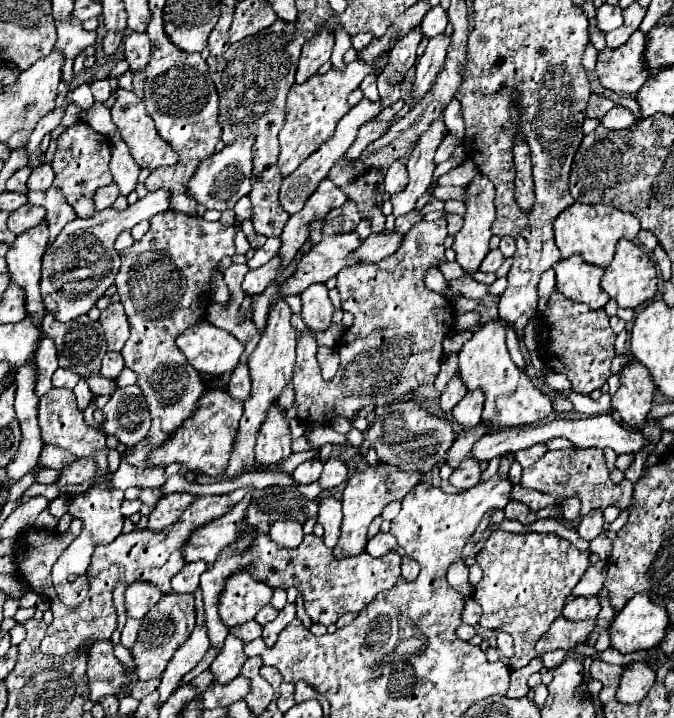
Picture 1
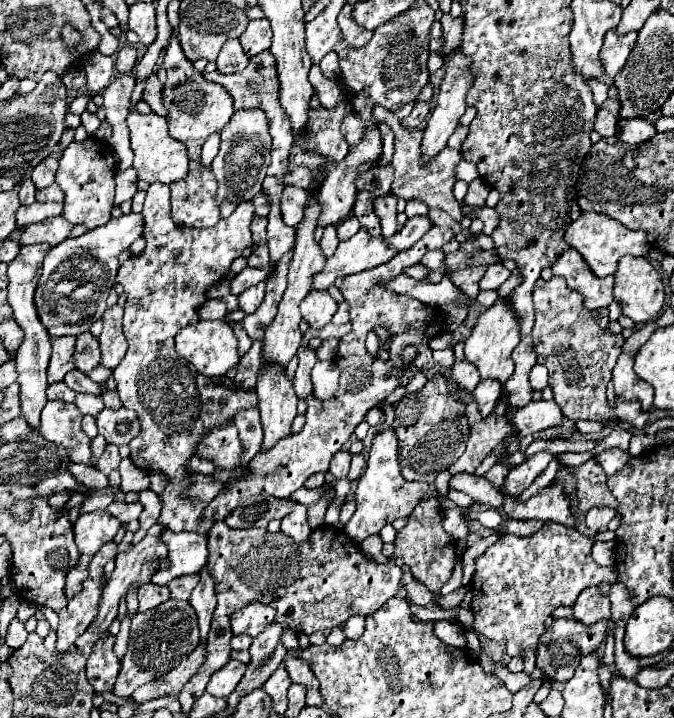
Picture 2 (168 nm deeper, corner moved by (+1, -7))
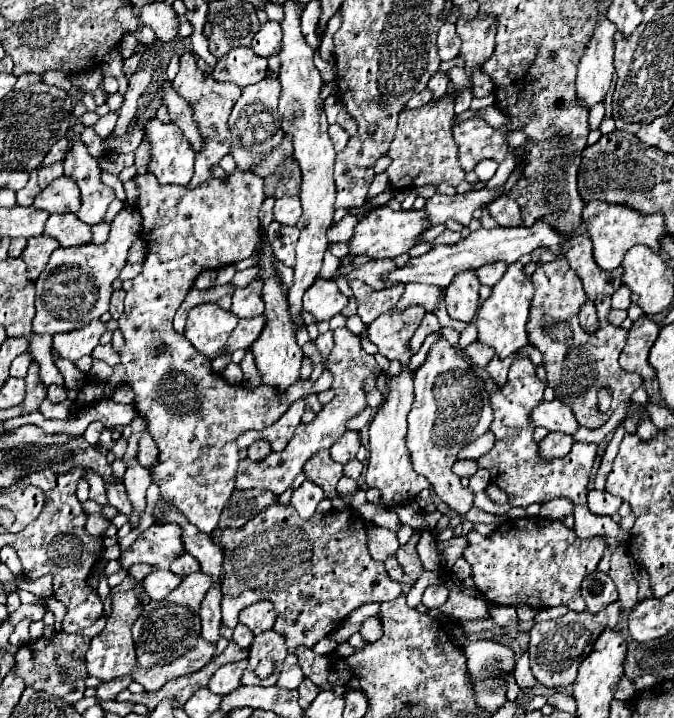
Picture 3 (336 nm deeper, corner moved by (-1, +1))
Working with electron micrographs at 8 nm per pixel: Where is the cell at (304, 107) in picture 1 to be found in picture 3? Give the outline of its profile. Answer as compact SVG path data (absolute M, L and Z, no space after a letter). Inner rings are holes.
M337 123L329 125L329 137L331 137L331 141L333 141L337 153L339 153L339 151L347 145L347 141L349 141L349 133L347 133L341 125L337 125Z

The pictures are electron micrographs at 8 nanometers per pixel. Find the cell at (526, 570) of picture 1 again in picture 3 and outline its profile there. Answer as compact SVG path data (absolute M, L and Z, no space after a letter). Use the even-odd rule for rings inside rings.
M523 517L523 519L507 519L501 523L491 535L479 535L477 531L471 531L467 535L467 549L463 551L463 557L471 563L471 575L475 581L475 587L483 595L483 599L497 607L533 607L533 609L547 609L555 605L567 605L573 611L583 611L585 601L579 593L581 581L593 573L607 549L605 539L593 537L593 539L579 539L573 529L567 529L559 521L545 519L545 517Z

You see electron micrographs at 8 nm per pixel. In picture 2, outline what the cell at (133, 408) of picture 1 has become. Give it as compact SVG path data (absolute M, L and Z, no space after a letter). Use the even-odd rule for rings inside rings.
M103 409L97 415L97 429L99 435L105 437L107 443L115 445L127 445L135 435L139 435L139 419L135 419L135 413L131 409Z

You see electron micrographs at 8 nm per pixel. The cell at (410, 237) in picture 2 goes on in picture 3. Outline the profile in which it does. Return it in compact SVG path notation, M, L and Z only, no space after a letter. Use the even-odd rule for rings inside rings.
M471 189L463 195L433 195L427 205L423 207L423 211L427 213L427 221L431 225L439 225L445 223L449 219L459 221L461 225L469 225L469 221L473 219L473 211L481 209L483 203L487 205L489 201L493 201L495 197L501 195L501 189L489 191L489 189Z

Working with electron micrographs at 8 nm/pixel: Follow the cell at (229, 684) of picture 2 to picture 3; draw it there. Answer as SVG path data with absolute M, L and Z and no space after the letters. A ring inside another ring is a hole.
M247 659L223 665L209 679L209 689L219 695L229 695L229 691L235 691L241 685L241 675L243 675L245 667L247 667Z

